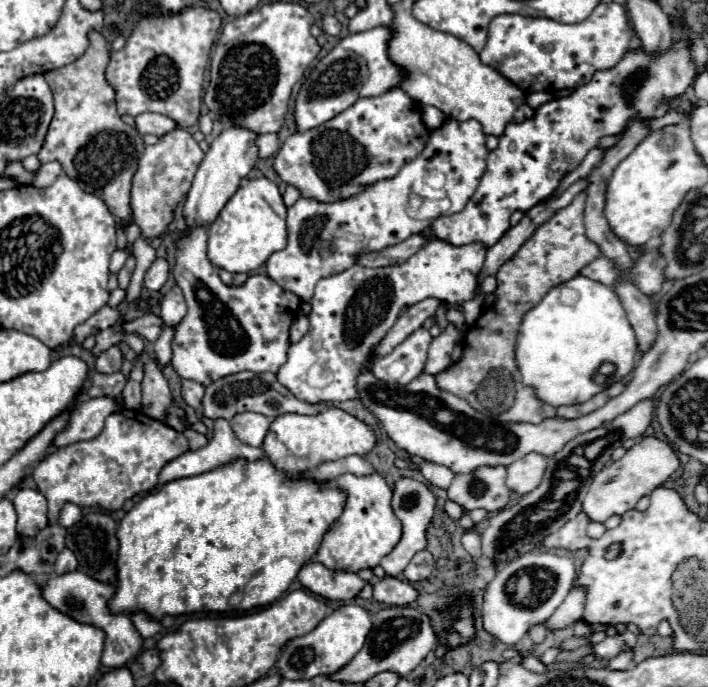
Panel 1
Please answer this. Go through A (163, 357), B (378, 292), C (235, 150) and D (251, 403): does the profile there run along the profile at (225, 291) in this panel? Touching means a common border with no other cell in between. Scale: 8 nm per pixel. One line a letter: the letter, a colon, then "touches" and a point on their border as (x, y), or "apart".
A: touches (171, 346)
B: touches (285, 358)
C: touches (197, 224)
D: touches (240, 371)

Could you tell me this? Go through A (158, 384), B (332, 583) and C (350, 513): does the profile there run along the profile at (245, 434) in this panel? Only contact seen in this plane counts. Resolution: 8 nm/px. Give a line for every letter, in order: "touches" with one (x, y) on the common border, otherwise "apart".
A: apart
B: apart
C: apart

